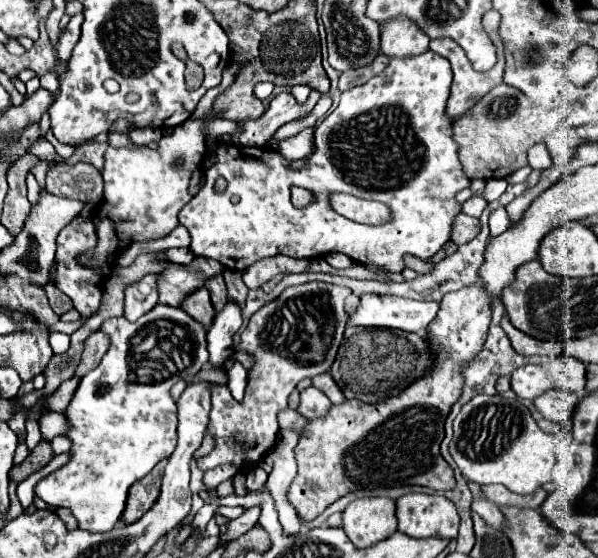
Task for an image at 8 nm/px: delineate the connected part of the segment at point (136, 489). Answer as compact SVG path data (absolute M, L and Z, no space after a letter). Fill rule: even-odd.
M167 459L159 461L157 467L151 469L149 475L145 475L141 481L133 483L129 489L129 499L127 499L127 507L123 513L123 521L125 523L133 523L137 519L143 517L143 513L155 503L155 499L159 497L159 487L161 487L161 475L165 469Z

